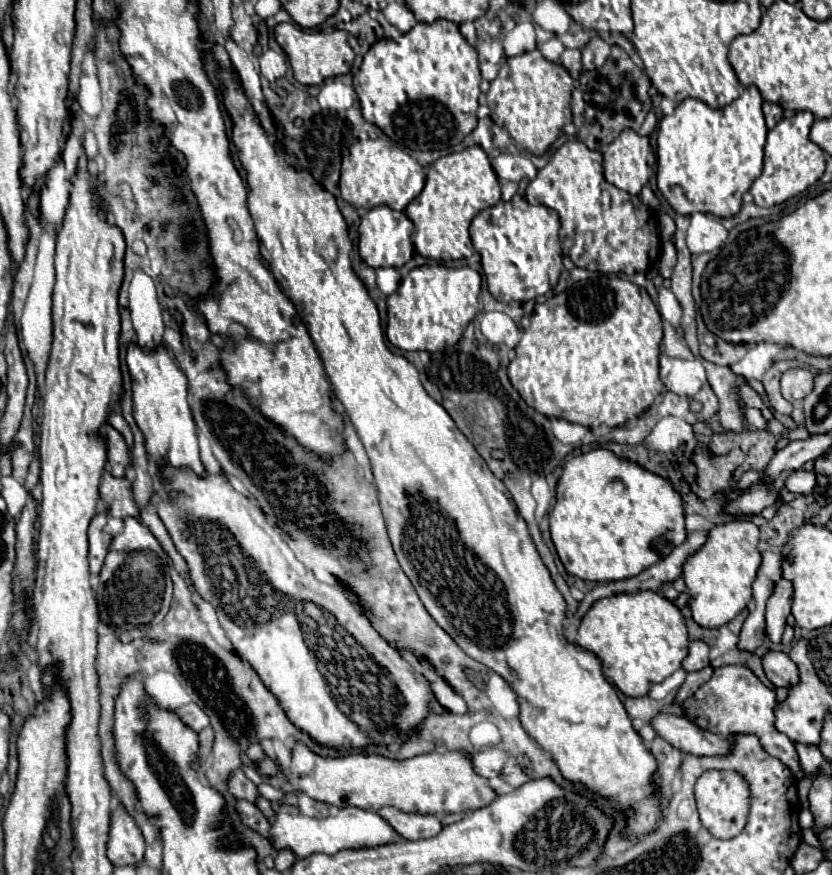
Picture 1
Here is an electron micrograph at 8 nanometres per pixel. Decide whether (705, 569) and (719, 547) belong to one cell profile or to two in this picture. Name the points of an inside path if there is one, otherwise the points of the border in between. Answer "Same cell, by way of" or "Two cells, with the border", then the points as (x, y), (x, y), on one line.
Same cell, by way of (718, 561)

